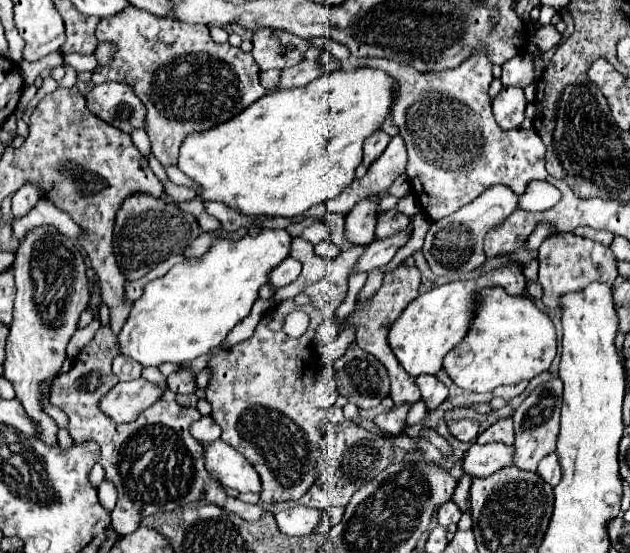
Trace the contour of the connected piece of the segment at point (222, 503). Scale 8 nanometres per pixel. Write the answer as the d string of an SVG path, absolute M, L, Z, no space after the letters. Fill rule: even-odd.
M104 324L94 334L92 342L80 350L70 372L54 378L54 386L50 386L50 402L68 414L68 432L74 442L84 444L86 440L94 440L100 446L98 464L102 464L106 480L112 482L118 492L116 508L110 512L112 526L118 536L134 532L144 516L174 510L194 500L212 502L246 522L258 522L266 514L262 506L230 498L220 482L210 478L206 472L202 444L190 434L192 422L200 420L200 412L196 408L184 408L178 402L158 400L130 424L116 424L98 410L102 392L108 392L118 382L112 372L112 360L116 356L116 336L110 324Z

